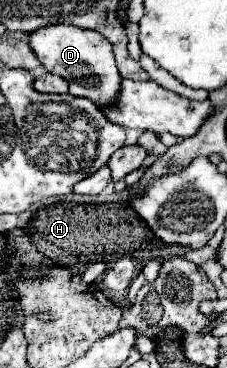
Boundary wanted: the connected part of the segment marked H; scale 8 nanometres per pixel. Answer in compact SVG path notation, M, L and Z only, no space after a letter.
M62 202L40 208L26 228L20 228L30 236L36 252L46 256L48 260L64 266L82 266L88 262L108 262L110 270L106 270L98 278L98 288L116 304L128 304L128 288L132 280L142 272L148 260L168 260L178 256L178 246L166 246L156 242L150 234L146 222L138 218L130 204L106 202L106 204L74 204Z

